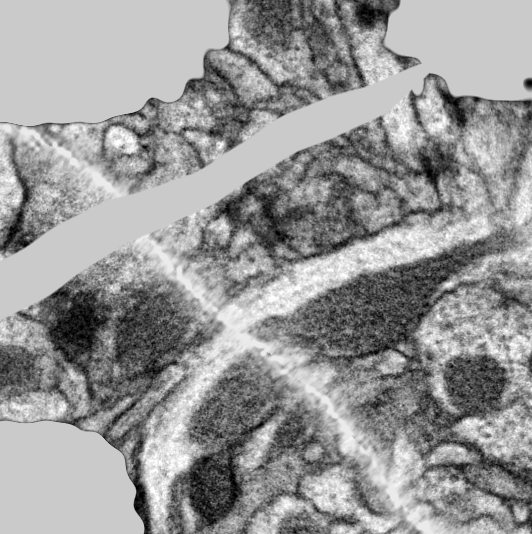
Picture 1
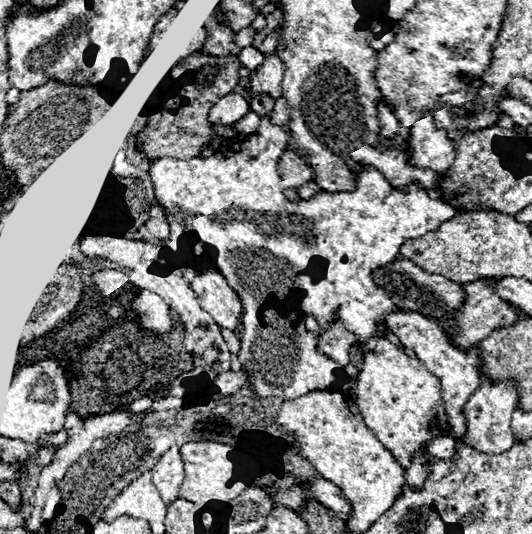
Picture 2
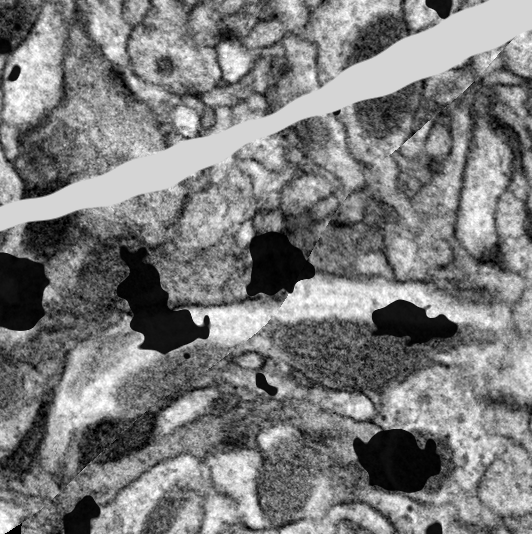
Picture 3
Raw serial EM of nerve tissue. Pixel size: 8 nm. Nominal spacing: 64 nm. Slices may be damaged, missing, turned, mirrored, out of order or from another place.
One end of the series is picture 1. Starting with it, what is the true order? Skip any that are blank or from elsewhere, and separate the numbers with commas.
1, 3, 2

